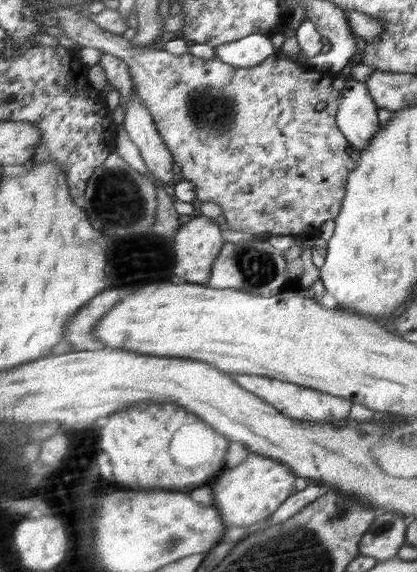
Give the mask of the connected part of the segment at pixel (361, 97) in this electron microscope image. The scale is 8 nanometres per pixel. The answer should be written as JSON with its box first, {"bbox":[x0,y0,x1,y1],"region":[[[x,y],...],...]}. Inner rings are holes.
{"bbox":[337,79,380,151],"region":[[[348,79],[340,93],[337,121],[339,128],[350,140],[353,150],[363,151],[369,140],[380,130],[378,106],[373,102],[367,85]]]}

